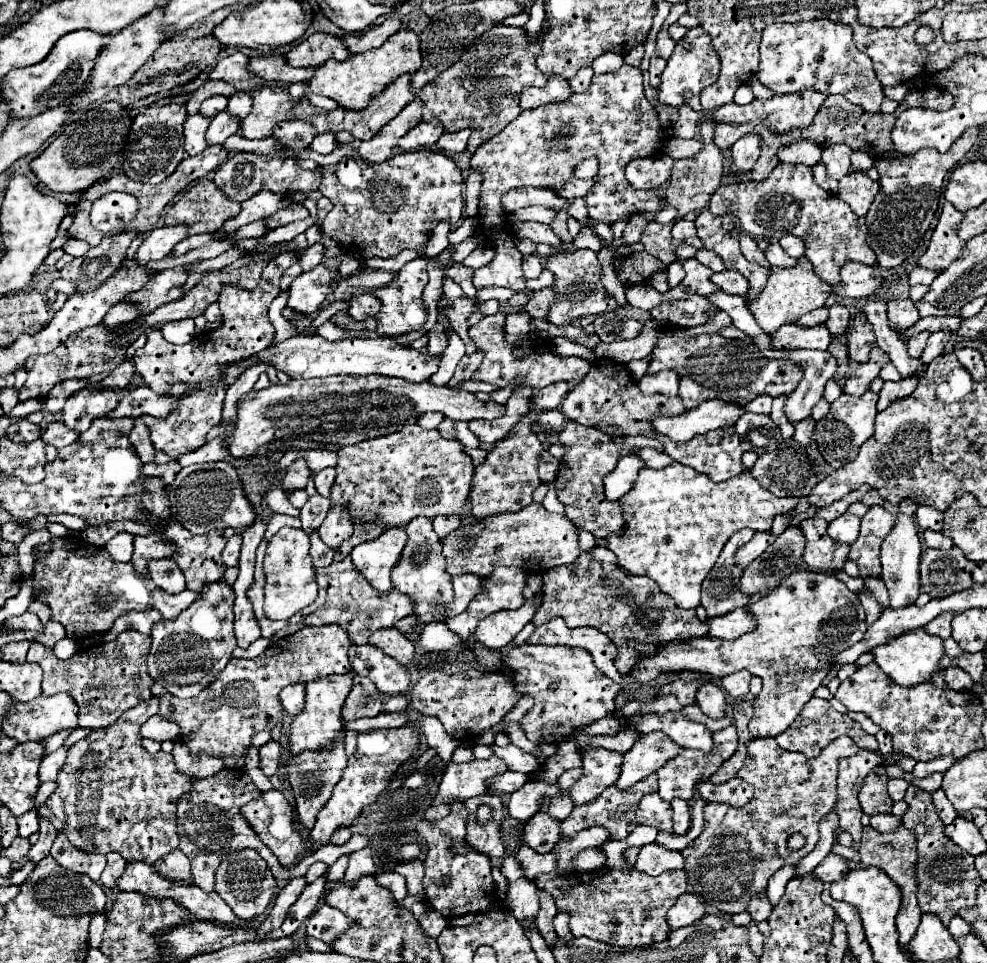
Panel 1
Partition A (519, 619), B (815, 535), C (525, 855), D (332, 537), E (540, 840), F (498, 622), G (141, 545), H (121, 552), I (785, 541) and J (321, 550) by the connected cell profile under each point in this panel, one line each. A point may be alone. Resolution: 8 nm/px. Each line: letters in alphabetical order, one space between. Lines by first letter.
A F
B
C
D
E
G
H
I
J

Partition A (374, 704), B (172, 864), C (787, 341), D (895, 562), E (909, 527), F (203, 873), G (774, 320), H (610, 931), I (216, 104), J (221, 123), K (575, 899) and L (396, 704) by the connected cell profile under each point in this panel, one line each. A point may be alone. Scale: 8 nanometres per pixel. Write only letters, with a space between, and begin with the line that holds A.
A
B
C
D E
F
G
H K
I
J
L

